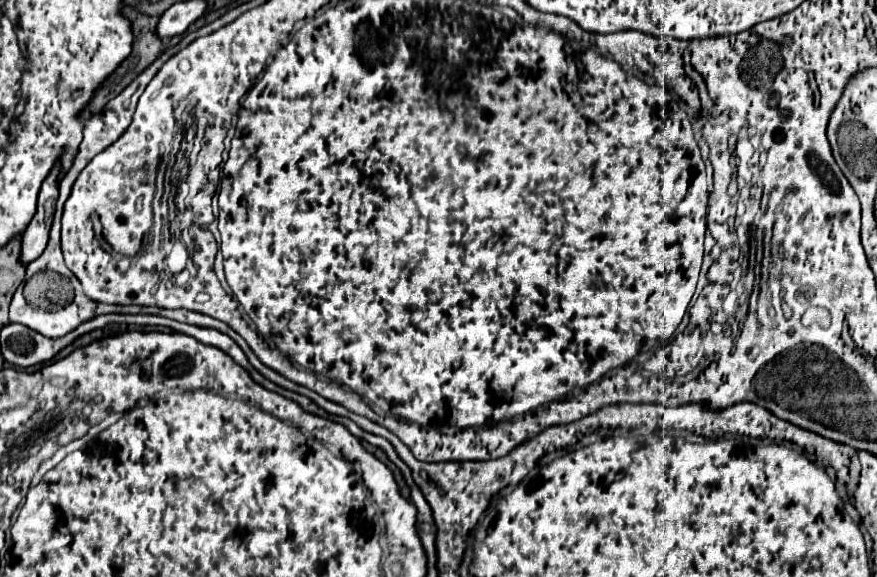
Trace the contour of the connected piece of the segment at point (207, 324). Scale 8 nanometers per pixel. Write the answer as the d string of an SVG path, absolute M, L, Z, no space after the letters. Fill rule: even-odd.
M62 182L62 194L56 202L56 216L54 216L54 224L50 230L50 242L48 242L46 250L34 262L30 262L26 268L26 280L18 286L18 290L12 298L12 304L10 304L10 320L12 322L24 324L24 326L40 332L42 336L48 336L48 338L62 338L68 332L76 330L86 320L92 320L94 316L102 316L102 314L158 314L158 316L172 318L178 322L186 322L186 324L194 324L194 326L202 326L202 328L214 328L214 330L220 330L224 334L234 332L228 324L224 324L216 318L210 318L206 314L190 312L190 310L122 308L122 306L112 306L112 304L94 304L90 298L86 298L78 278L66 268L66 264L62 260L62 250L60 250L60 216L62 216L62 208L66 202L66 194L68 194L68 182Z

